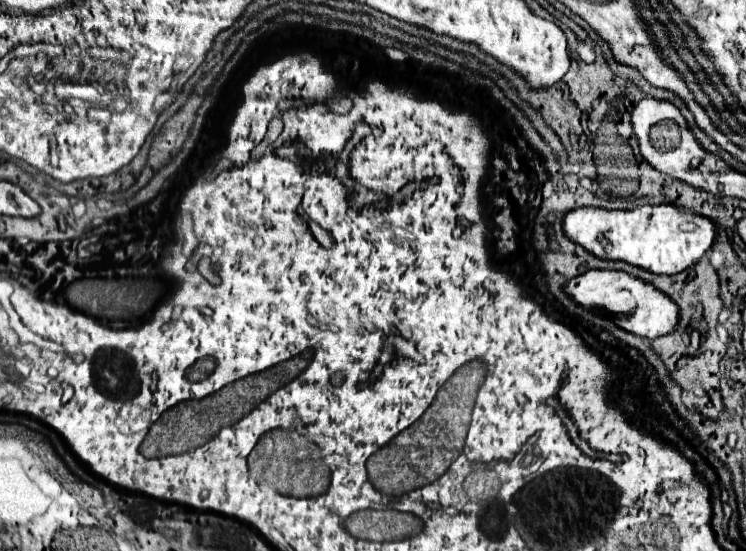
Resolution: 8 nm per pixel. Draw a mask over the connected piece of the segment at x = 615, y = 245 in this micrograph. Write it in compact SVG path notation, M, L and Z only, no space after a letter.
M644 204L634 210L576 208L564 216L568 238L598 258L624 260L654 274L678 274L698 262L716 240L716 226L700 214L680 210L678 206Z

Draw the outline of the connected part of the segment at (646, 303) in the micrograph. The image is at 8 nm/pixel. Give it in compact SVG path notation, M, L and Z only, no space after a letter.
M588 270L586 274L580 274L578 278L568 280L564 284L564 290L582 306L598 308L612 316L630 312L630 318L626 320L616 318L616 324L648 340L670 334L672 330L676 330L676 322L680 322L680 308L676 306L676 302L672 302L672 298L668 298L668 294L660 292L654 284L644 282L622 270Z

